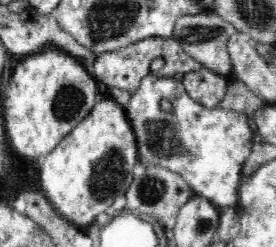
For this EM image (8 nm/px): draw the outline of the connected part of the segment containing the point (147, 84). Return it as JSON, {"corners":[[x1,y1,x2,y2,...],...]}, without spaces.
{"corners":[[157,73,142,78,124,110,136,138,139,156,179,173,195,196,209,200,220,210,229,206,236,208,242,166,254,143,249,114,221,106,207,108,187,94,183,81]]}

